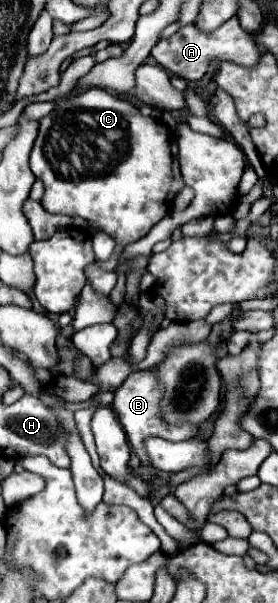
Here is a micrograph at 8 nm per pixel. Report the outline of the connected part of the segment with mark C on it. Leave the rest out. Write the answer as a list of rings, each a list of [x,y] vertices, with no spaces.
[[[88,88],[68,100],[56,104],[56,108],[44,116],[38,128],[30,152],[30,168],[36,178],[44,182],[44,210],[52,214],[80,216],[94,224],[116,242],[116,254],[108,262],[98,262],[98,268],[108,272],[118,266],[118,256],[126,244],[144,238],[154,224],[158,224],[172,208],[172,198],[180,190],[180,170],[176,160],[176,140],[164,122],[144,118],[136,106],[126,100],[114,98],[106,90]]]

